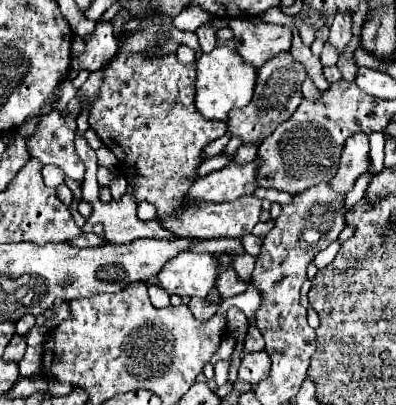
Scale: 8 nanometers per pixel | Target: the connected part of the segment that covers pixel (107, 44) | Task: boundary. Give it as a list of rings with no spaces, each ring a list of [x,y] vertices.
[[[98,23],[94,29],[94,35],[90,41],[86,41],[86,53],[78,57],[78,61],[72,61],[68,77],[74,79],[80,69],[98,71],[102,69],[118,51],[118,39],[112,33],[110,23]]]

